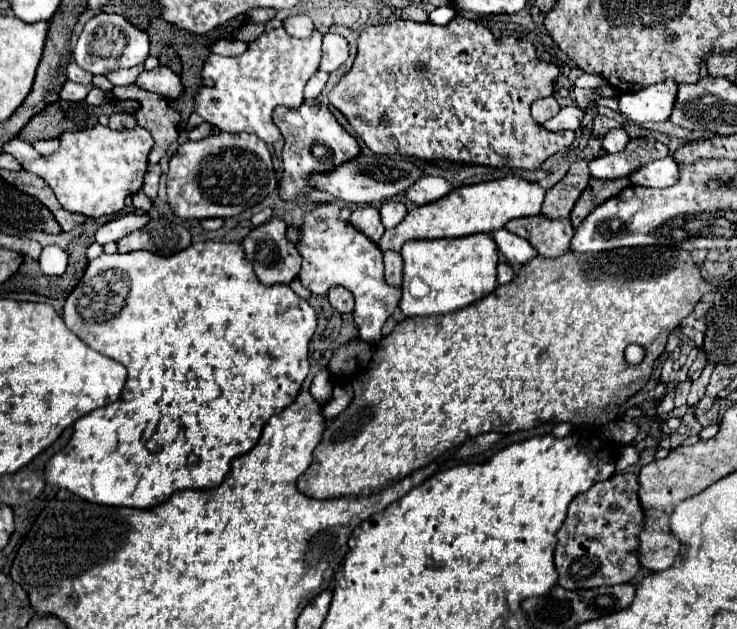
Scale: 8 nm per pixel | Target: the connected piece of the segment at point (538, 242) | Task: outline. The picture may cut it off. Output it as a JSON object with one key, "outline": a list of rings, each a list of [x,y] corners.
{"outline":[[[542,214],[530,218],[516,218],[506,224],[510,232],[526,238],[540,256],[562,256],[570,248],[570,240],[574,236],[574,228],[568,218],[550,220]]]}

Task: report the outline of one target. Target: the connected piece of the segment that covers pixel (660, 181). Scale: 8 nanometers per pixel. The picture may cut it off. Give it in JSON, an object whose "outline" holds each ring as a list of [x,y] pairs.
{"outline":[[[668,156],[662,160],[656,160],[636,172],[632,172],[630,176],[632,184],[638,186],[652,186],[652,188],[668,188],[672,184],[676,184],[678,180],[678,166],[676,162]]]}

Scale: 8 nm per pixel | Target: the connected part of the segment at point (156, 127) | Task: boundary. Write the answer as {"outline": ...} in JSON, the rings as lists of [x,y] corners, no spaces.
{"outline":[[[136,84],[130,86],[114,86],[112,96],[116,100],[134,98],[140,102],[140,110],[134,114],[138,124],[146,128],[154,138],[154,148],[148,156],[150,164],[158,164],[158,160],[166,154],[168,146],[178,138],[178,122],[180,114],[168,106],[168,100],[160,94],[152,94],[148,90],[138,88]]]}

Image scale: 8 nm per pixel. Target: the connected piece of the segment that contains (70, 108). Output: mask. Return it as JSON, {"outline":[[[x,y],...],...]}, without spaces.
{"outline":[[[52,102],[48,108],[38,112],[36,118],[32,118],[18,134],[20,140],[26,140],[30,144],[38,140],[52,140],[58,138],[66,130],[84,130],[92,128],[98,122],[98,116],[102,114],[102,108],[90,106],[86,102]]]}

